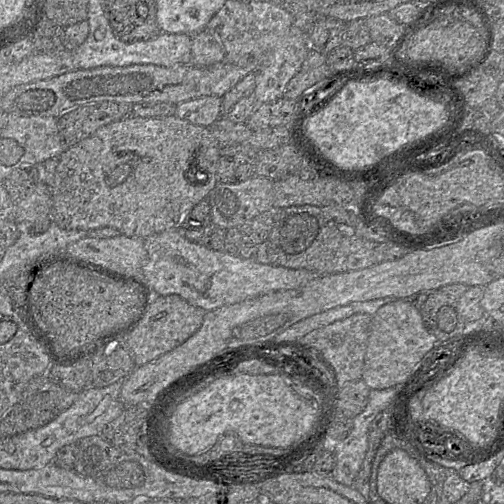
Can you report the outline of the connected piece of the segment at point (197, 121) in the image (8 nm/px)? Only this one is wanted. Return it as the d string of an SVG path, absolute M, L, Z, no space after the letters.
M204 96L176 105L175 115L194 125L210 127L222 117L222 98Z

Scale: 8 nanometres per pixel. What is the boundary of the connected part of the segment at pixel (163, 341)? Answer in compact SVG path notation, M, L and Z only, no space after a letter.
M178 295L153 296L144 317L128 335L135 365L142 366L182 344L200 328L206 312Z

